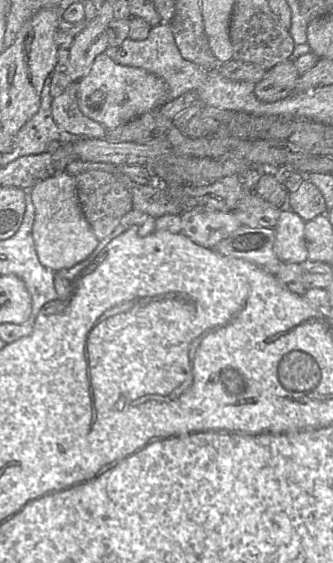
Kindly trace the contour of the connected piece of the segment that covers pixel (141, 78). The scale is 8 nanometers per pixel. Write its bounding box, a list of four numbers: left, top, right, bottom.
[77,54,168,130]

